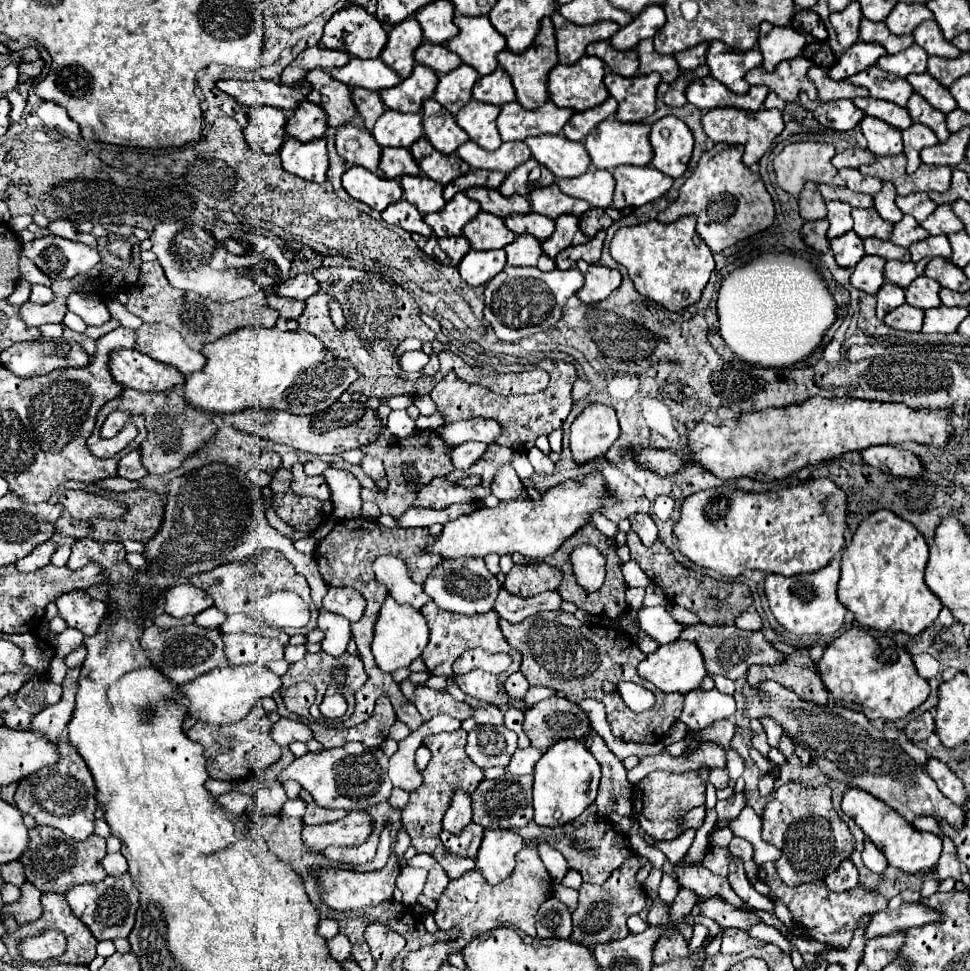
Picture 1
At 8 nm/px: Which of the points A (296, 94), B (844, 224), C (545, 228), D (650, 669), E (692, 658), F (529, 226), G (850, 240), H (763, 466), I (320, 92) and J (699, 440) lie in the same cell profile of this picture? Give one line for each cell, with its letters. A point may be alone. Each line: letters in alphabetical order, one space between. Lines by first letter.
A
B
C F
D E
G
H J
I

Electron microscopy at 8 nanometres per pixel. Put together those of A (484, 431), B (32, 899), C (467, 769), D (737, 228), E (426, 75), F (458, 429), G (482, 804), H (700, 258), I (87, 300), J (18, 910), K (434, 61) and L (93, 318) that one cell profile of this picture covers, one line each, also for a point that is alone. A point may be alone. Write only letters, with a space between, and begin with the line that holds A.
A F
B J
C
D
E
G
H
I L
K

